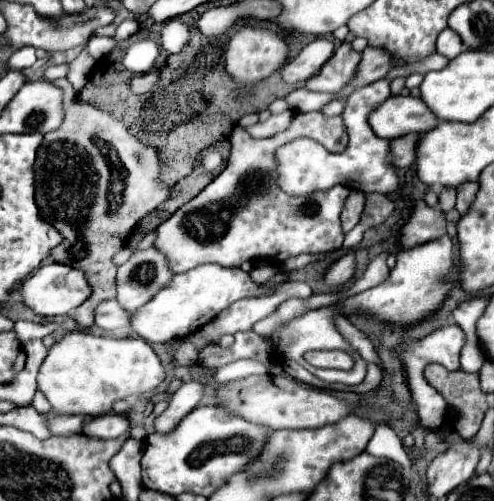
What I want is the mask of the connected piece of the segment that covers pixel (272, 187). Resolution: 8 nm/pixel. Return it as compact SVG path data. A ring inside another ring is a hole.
M294 112L292 122L284 132L278 132L264 140L252 138L240 126L234 128L234 132L230 134L232 150L230 150L226 170L216 180L212 180L194 200L184 204L166 222L162 222L158 226L158 236L156 236L154 246L162 248L162 252L166 252L168 264L176 274L188 272L200 264L220 264L224 268L238 268L246 260L260 260L260 258L268 260L275 266L280 266L288 258L298 256L298 254L326 252L326 250L336 250L342 246L344 232L340 228L340 212L342 212L344 200L350 194L350 188L332 186L328 190L314 192L314 196L298 198L298 196L288 196L274 182L274 152L276 152L276 148L280 148L296 138L312 138L312 140L320 142L328 152L342 152L348 142L348 134L346 134L342 116L328 118L322 112ZM246 180L250 180L248 192L244 188Z

